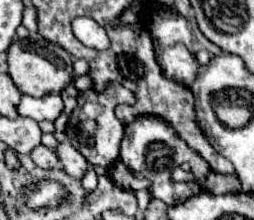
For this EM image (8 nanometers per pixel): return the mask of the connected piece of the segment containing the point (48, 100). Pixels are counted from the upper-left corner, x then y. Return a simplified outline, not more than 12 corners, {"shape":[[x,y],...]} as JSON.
{"shape":[[59,94],[21,96],[21,116],[55,120],[63,110]]}

